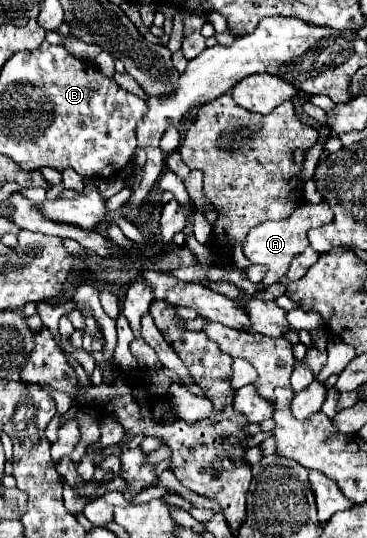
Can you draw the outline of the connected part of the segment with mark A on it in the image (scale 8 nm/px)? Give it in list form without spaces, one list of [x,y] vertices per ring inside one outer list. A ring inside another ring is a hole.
[[[320,202],[320,204],[302,204],[286,220],[264,222],[264,224],[258,224],[256,228],[252,228],[248,232],[246,242],[244,242],[244,254],[246,254],[246,258],[252,264],[264,264],[268,268],[268,272],[264,276],[264,284],[266,286],[276,284],[276,282],[280,282],[286,276],[292,258],[298,256],[300,252],[304,252],[304,248],[308,246],[308,230],[310,228],[318,228],[322,224],[330,224],[332,220],[334,220],[334,214],[330,212],[330,206],[326,202]]]

